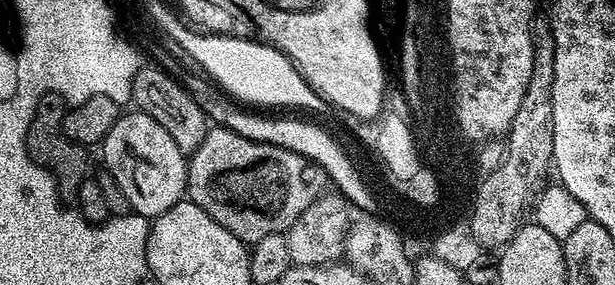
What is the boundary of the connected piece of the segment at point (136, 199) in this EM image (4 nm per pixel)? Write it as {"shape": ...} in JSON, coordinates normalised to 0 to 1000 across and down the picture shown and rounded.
{"shape":[[[215,386],[192,404],[187,442],[161,509],[171,544],[169,586],[193,639],[193,667],[207,681],[211,733],[224,758],[254,765],[285,723],[302,684],[307,593],[304,547],[285,512],[285,484],[239,396]]]}

